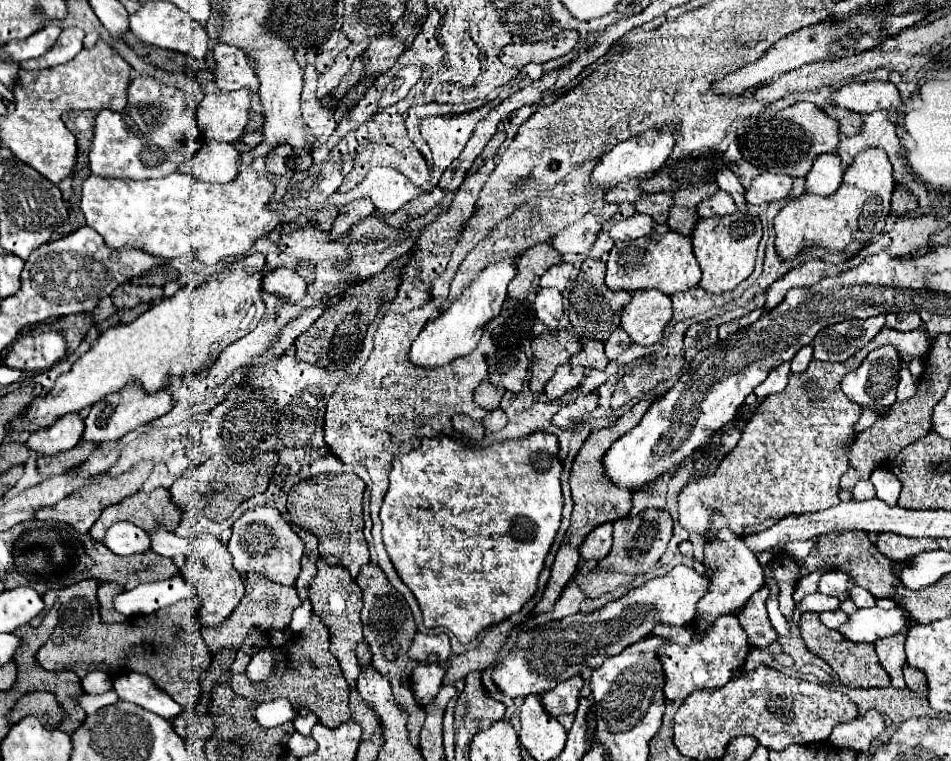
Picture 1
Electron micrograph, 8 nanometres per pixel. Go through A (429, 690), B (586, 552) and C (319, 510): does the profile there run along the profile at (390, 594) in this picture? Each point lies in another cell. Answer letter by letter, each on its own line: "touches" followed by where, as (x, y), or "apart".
A: touches (411, 689)
B: apart
C: touches (359, 570)

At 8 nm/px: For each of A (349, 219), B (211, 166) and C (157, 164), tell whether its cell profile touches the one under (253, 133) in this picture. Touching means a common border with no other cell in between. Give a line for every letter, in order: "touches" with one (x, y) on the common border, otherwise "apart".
A: apart
B: touches (237, 149)
C: apart

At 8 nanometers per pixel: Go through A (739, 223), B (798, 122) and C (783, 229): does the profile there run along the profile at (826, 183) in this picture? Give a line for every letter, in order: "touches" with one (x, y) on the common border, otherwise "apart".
A: apart
B: touches (815, 159)
C: touches (828, 194)

